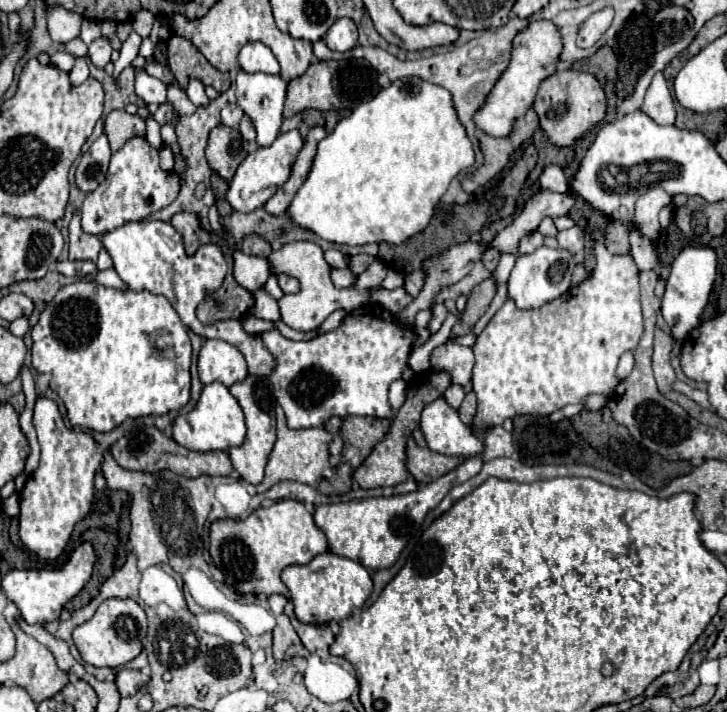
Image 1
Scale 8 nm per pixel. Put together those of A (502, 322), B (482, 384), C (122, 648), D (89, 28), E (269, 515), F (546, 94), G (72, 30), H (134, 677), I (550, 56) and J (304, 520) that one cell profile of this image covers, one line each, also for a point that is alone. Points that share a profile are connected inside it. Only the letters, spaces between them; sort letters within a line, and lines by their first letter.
A B
C
D
E J
F
G
H
I

